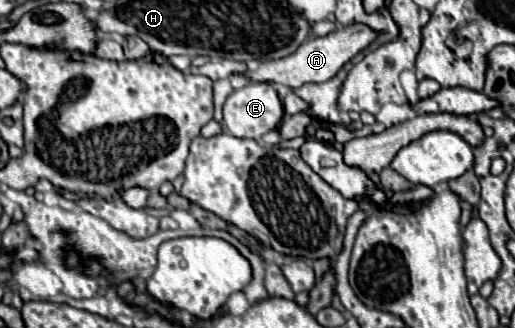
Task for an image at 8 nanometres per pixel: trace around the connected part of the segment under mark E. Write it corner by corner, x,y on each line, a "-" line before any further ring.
248,83
242,89
232,91
232,95
224,103
226,131
236,137
246,137
254,141
260,141
264,133
276,129
278,123
282,121
282,115
284,115
282,103
278,99
276,89
270,83

